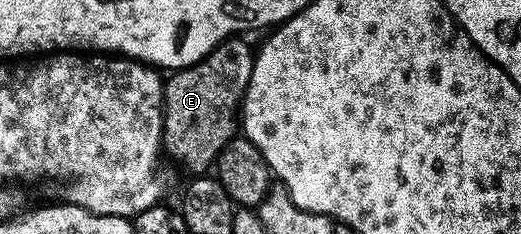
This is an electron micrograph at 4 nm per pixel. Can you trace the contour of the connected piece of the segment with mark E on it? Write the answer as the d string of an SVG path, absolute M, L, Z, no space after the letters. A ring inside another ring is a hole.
M233 37L224 40L215 51L212 51L202 61L198 61L189 67L181 67L167 76L164 85L164 141L162 151L178 162L184 163L188 171L192 173L204 173L215 164L220 150L228 144L238 131L238 112L242 106L244 90L248 87L250 73L252 72L252 60L254 47L247 43L247 38Z

